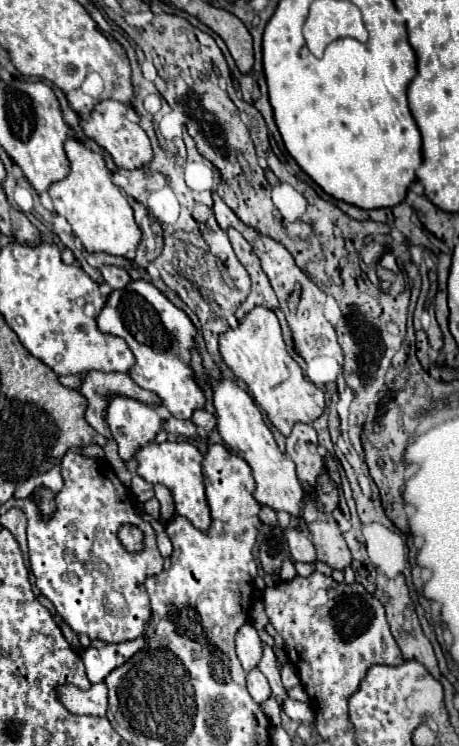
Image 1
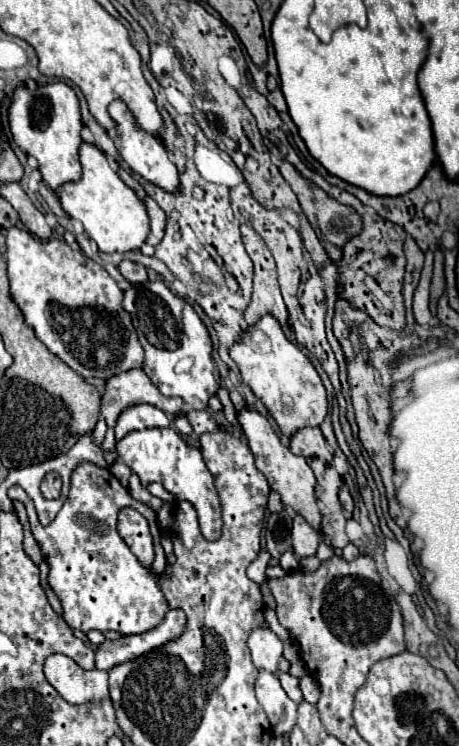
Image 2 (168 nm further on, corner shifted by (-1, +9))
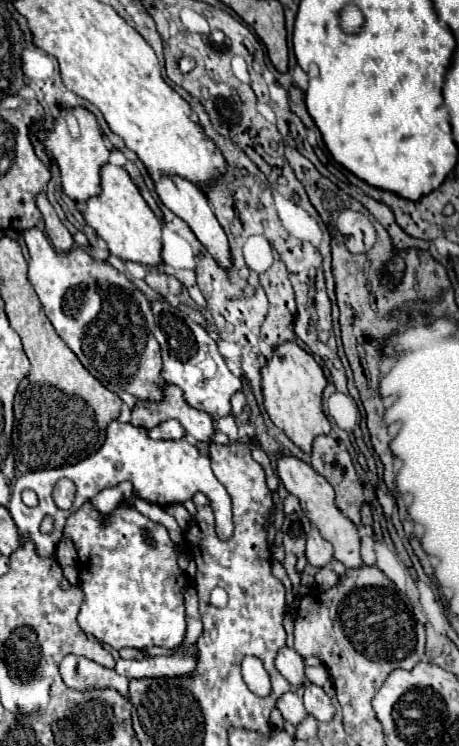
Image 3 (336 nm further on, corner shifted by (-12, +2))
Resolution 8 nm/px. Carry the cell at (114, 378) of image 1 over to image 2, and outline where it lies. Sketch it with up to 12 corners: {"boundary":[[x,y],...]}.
{"boundary":[[143,369],[107,381],[101,415],[109,427],[101,446],[115,450],[121,411],[139,403],[183,415],[183,401],[165,397]]}

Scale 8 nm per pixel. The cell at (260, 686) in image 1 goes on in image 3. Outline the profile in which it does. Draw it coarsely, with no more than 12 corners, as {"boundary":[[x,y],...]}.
{"boundary":[[286,692],[276,708],[282,718],[298,726],[306,720],[302,698]]}

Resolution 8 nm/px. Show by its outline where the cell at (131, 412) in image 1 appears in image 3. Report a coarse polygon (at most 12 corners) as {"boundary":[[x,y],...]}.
{"boundary":[[176,420],[150,428],[154,440],[178,440],[184,428]]}

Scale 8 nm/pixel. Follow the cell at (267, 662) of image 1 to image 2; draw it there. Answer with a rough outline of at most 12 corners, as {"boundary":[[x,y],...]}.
{"boundary":[[279,673],[281,687],[295,701],[303,701],[299,679]]}

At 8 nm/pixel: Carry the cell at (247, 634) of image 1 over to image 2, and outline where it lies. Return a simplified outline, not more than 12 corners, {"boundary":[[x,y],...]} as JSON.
{"boundary":[[269,627],[251,631],[253,663],[271,673],[283,657],[283,643]]}

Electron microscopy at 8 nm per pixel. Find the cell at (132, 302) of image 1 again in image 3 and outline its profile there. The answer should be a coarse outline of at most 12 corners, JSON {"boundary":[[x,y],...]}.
{"boundary":[[154,300],[162,378],[212,416],[242,382],[184,310]]}

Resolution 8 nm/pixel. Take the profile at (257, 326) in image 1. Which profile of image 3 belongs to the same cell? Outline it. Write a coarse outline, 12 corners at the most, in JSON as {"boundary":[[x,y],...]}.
{"boundary":[[296,342],[260,368],[270,420],[304,452],[330,432],[326,376]]}

